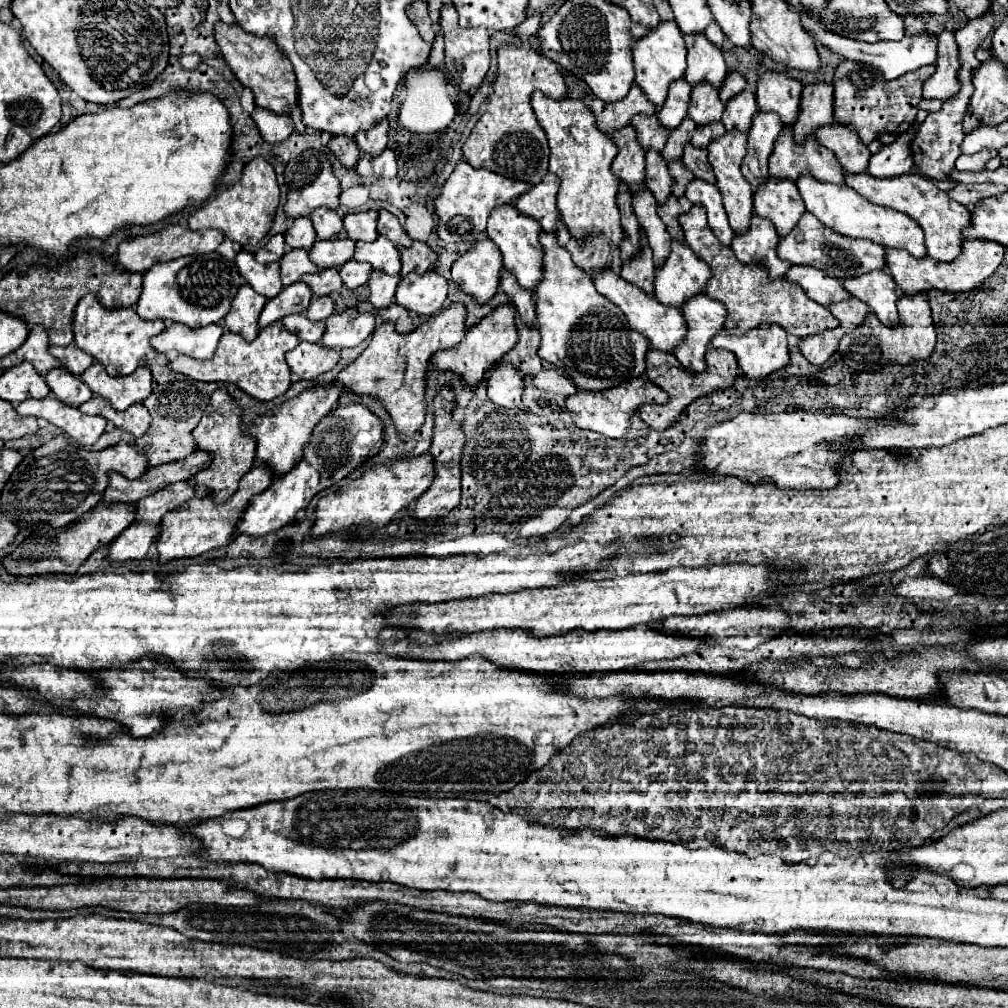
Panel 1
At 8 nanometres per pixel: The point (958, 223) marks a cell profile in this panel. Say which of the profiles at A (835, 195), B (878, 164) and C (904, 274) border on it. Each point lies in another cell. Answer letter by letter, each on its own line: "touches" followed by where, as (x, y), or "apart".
A: touches (895, 210)
B: touches (887, 178)
C: touches (952, 260)

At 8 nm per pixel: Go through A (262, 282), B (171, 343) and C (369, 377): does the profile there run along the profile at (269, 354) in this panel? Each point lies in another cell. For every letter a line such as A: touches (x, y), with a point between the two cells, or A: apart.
A: apart
B: touches (204, 359)
C: apart

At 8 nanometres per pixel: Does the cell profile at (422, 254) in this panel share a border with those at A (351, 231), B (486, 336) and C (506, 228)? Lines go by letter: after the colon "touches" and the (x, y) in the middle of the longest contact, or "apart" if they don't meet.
A: apart
B: apart
C: apart

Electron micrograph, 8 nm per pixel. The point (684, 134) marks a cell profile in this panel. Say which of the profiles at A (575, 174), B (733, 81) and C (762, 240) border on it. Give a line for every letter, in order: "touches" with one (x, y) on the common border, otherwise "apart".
A: apart
B: apart
C: apart

